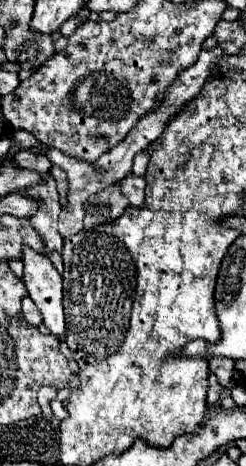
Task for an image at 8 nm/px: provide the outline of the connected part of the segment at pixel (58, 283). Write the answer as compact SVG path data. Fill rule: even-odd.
M30 248L22 252L24 262L24 286L40 310L46 328L60 340L66 338L66 322L62 312L62 276L46 254L38 254Z

